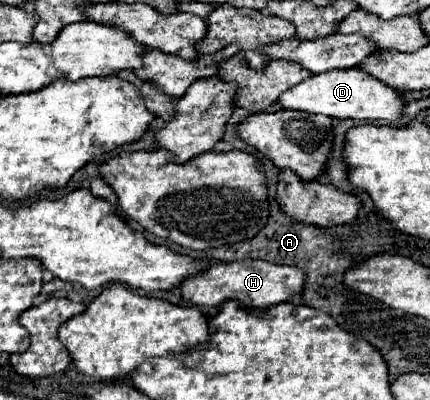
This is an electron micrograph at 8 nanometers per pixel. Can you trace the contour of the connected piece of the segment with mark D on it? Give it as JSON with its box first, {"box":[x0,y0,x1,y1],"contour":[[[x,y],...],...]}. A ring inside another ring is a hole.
{"box":[278,69,404,121],"contour":[[[344,69],[344,71],[326,71],[320,75],[312,75],[298,83],[296,87],[282,93],[278,103],[284,109],[298,109],[308,113],[322,113],[336,119],[356,119],[356,121],[398,121],[404,115],[404,97],[400,91],[388,87],[386,83],[378,81],[370,73],[362,69]]]}

